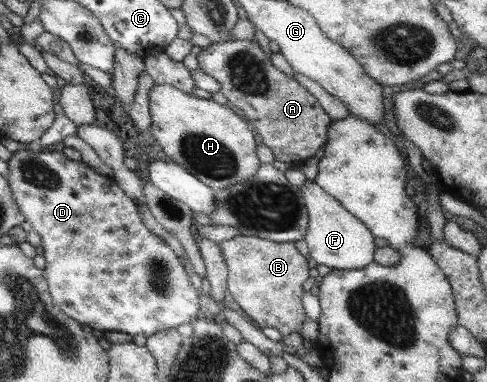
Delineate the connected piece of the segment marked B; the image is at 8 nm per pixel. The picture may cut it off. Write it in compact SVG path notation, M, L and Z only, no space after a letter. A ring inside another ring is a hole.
M236 235L218 244L228 264L227 288L234 301L263 327L276 327L282 337L302 331L307 315L300 297L304 293L302 283L308 279L308 261L298 253L294 243L276 243L269 239Z

